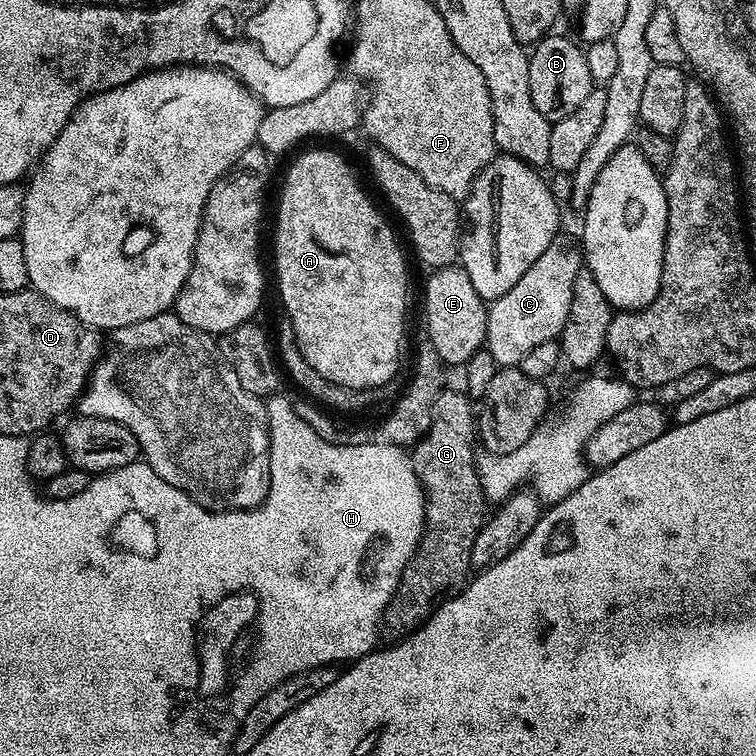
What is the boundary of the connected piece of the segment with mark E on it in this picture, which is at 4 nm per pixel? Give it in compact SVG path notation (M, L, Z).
M459 266L437 268L424 284L424 324L428 327L427 343L445 365L463 366L475 352L485 347L488 304L474 290L470 274Z

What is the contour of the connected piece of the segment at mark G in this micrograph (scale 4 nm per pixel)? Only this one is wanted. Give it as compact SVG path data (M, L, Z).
M451 390L441 392L432 403L432 420L428 424L428 429L416 441L410 452L416 476L424 488L424 533L420 536L420 544L408 560L408 565L402 570L398 586L384 611L382 632L385 637L392 636L388 638L403 638L415 632L423 621L432 617L438 606L445 604L450 596L464 591L464 586L473 571L470 554L474 546L474 538L480 533L480 528L486 519L486 511L484 512L486 501L484 488L480 485L480 475L476 473L478 420L474 412L472 416L473 401L463 391L460 392L451 392Z

